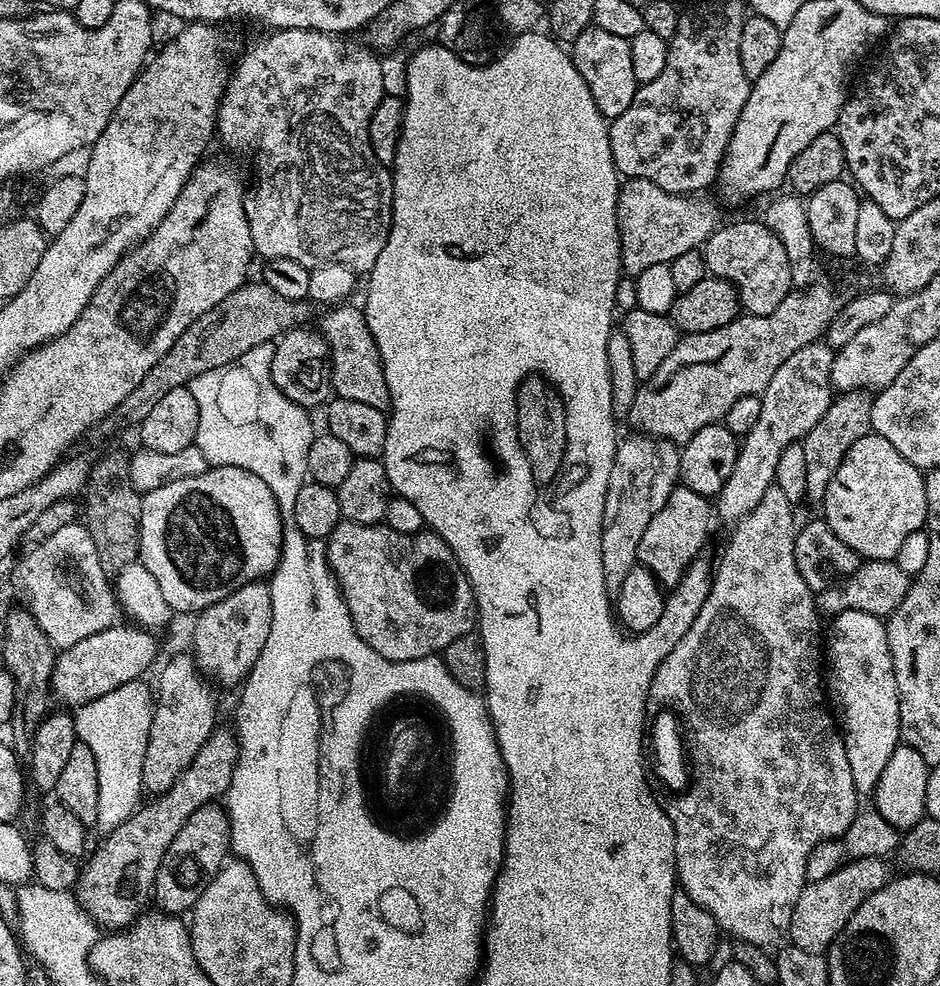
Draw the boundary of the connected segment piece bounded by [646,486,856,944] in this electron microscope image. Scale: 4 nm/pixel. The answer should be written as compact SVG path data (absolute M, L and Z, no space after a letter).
M773 486L766 490L766 494L762 494L762 502L758 502L758 506L750 510L750 514L736 521L731 529L732 537L724 548L724 557L721 558L720 564L718 560L715 565L712 589L698 618L694 618L694 626L686 630L682 642L678 642L678 646L674 646L674 650L670 650L668 657L660 663L646 694L651 703L653 700L654 703L660 704L656 706L675 713L678 717L682 725L687 763L690 765L687 788L666 808L670 839L674 842L679 887L716 919L717 929L721 933L729 932L734 939L745 940L748 944L768 944L787 933L792 907L806 883L808 856L820 843L840 838L855 816L856 796L850 758L846 758L844 737L826 703L826 688L822 683L821 617L818 615L815 595L806 586L806 582L802 582L802 574L798 574L798 566L794 562L798 519L796 520L795 514L792 513L792 508L793 501L788 500L780 488Z

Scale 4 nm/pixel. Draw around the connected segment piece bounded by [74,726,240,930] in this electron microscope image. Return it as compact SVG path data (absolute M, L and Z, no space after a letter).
M217 727L172 786L150 799L148 805L137 807L132 815L103 837L96 853L83 861L85 864L79 869L74 889L80 907L95 924L103 927L105 924L108 930L123 930L145 911L144 903L147 900L149 903L153 895L158 866L170 842L174 842L178 830L186 826L186 818L190 818L194 810L219 801L227 793L239 761L237 733L233 729L231 732L228 728Z

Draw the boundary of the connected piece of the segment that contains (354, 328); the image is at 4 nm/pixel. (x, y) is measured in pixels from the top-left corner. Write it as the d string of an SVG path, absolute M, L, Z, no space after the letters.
M344 302L333 307L324 316L324 321L318 326L318 332L323 336L329 346L331 356L331 391L339 398L350 398L350 402L362 402L366 406L387 409L391 405L392 399L386 386L384 377L384 367L380 365L380 355L378 346L370 334L370 326L364 317L363 307L352 305L352 302Z

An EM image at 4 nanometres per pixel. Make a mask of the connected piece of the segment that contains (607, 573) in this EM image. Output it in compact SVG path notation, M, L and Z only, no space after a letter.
M632 434L619 441L614 454L614 462L610 470L610 482L606 486L606 502L602 510L602 574L604 584L609 590L615 590L622 586L626 574L630 574L632 568L637 567L636 551L638 542L642 542L642 533L646 526L650 526L650 518L666 506L666 498L678 487L680 480L680 448L671 440L663 440L660 436L647 434Z

